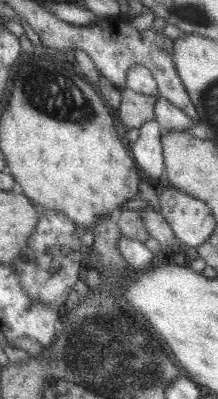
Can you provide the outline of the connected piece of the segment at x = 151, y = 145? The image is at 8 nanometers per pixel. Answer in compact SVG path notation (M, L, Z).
M145 121L138 129L139 137L135 142L130 143L133 159L137 167L149 177L158 178L165 171L163 166L163 155L160 139L162 133L167 133L155 121Z

